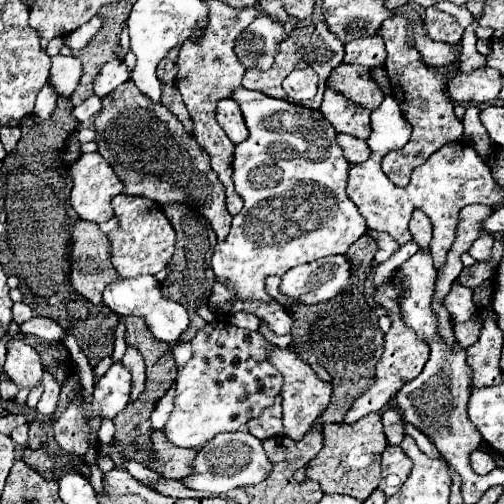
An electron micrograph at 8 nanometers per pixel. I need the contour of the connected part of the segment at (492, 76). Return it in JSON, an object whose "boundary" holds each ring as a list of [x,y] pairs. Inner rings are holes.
{"boundary":[[[485,66],[473,70],[471,74],[457,74],[447,84],[447,94],[453,102],[461,104],[481,104],[499,96],[501,76],[497,70]]]}

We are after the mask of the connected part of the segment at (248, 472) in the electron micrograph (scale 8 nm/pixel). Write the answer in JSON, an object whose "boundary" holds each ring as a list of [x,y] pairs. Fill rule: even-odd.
{"boundary":[[[229,432],[215,436],[201,448],[201,452],[193,462],[193,474],[185,478],[185,486],[223,496],[235,488],[255,486],[263,482],[269,474],[271,474],[271,462],[263,452],[261,440],[251,436],[249,432]]]}

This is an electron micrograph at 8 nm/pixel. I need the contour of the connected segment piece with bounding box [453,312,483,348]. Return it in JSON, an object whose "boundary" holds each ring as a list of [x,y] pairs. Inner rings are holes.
{"boundary":[[[477,312],[469,322],[465,322],[465,324],[455,324],[455,326],[453,326],[455,340],[459,340],[459,344],[461,344],[463,348],[469,348],[471,344],[475,344],[477,338],[479,338],[481,322],[483,322],[483,316]]]}

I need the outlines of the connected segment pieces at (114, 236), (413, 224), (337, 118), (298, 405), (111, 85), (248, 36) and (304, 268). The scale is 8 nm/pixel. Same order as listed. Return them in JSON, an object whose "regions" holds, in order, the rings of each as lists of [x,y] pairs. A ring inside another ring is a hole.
{"regions":[[[[127,194],[115,196],[111,200],[111,206],[115,210],[115,216],[119,218],[119,228],[109,234],[113,246],[111,260],[117,272],[123,278],[131,278],[131,276],[135,278],[143,274],[157,274],[157,270],[165,268],[173,256],[175,230],[171,228],[167,216],[163,216],[163,208],[143,196],[127,196]]],[[[415,212],[415,216],[409,222],[409,230],[413,234],[413,240],[419,244],[421,250],[429,250],[431,244],[431,222],[423,212]]],[[[325,88],[325,98],[319,110],[337,132],[359,138],[367,138],[371,134],[371,110],[359,108],[359,104],[351,104],[345,96],[331,92],[331,88]]],[[[277,348],[271,356],[269,356],[271,364],[275,364],[275,368],[283,374],[285,378],[285,384],[283,384],[283,390],[281,390],[281,396],[283,396],[283,428],[285,428],[285,436],[293,438],[293,440],[301,440],[305,436],[305,432],[309,432],[311,424],[325,412],[327,404],[331,402],[331,382],[325,382],[321,380],[313,368],[299,360],[297,354],[289,352],[289,350],[281,350]]],[[[111,60],[111,62],[107,62],[103,68],[101,68],[101,72],[97,74],[97,78],[95,78],[95,86],[93,86],[93,90],[95,90],[95,94],[99,94],[99,96],[107,96],[107,94],[111,94],[117,86],[121,86],[123,82],[127,82],[129,80],[129,68],[125,66],[125,62],[123,60]]],[[[269,16],[255,18],[233,42],[233,52],[245,68],[267,70],[275,62],[275,52],[285,40],[285,28],[281,22]]],[[[327,256],[291,268],[281,278],[281,292],[305,304],[327,302],[347,286],[349,274],[351,266],[347,264],[347,256]]]]}

